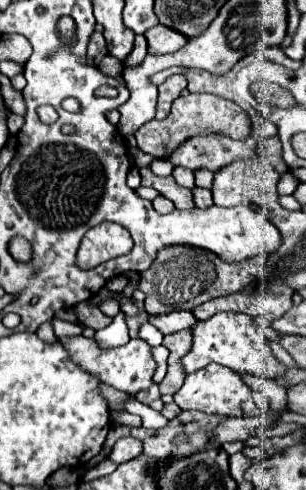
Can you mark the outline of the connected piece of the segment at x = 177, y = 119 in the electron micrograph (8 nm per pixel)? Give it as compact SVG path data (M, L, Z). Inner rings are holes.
M187 94L187 96L179 96L173 102L167 118L145 122L135 132L135 138L137 138L137 146L143 152L153 154L157 158L165 158L165 156L169 156L169 152L173 152L173 148L177 148L177 144L181 144L189 136L197 136L201 132L223 132L231 138L247 138L251 132L251 120L249 120L247 112L231 100L223 100L213 94Z

